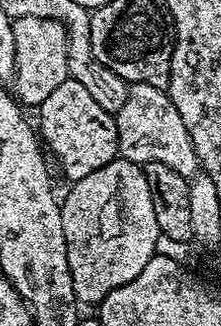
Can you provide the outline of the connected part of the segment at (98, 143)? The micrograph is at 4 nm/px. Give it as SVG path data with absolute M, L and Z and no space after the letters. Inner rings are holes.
M72 78L63 81L56 90L39 106L39 120L49 120L49 126L57 126L61 130L69 128L69 132L81 132L77 138L71 136L71 152L73 154L61 154L56 160L59 168L62 168L70 181L77 181L84 175L91 174L115 159L117 151L117 122L114 113L107 113L103 116L103 106L89 108L89 106L79 106L79 104L89 104L91 94L83 90L79 81ZM75 98L81 98L83 102L75 102Z

